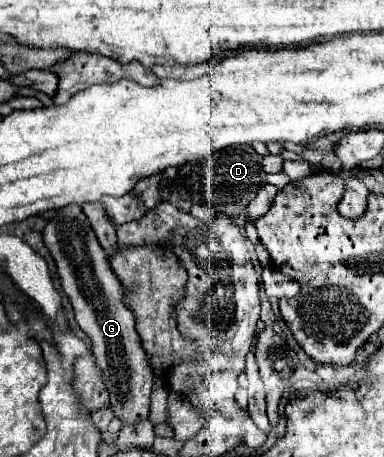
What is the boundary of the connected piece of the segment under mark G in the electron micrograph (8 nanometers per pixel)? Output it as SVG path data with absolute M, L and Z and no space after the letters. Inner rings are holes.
M69 204L57 210L57 214L43 230L43 242L55 258L61 286L75 310L75 320L91 338L97 368L103 372L103 380L111 396L111 410L115 416L119 416L121 424L137 424L139 420L147 420L153 392L153 372L139 344L135 318L131 310L121 302L121 284L111 272L107 254L99 246L97 236L81 206Z

